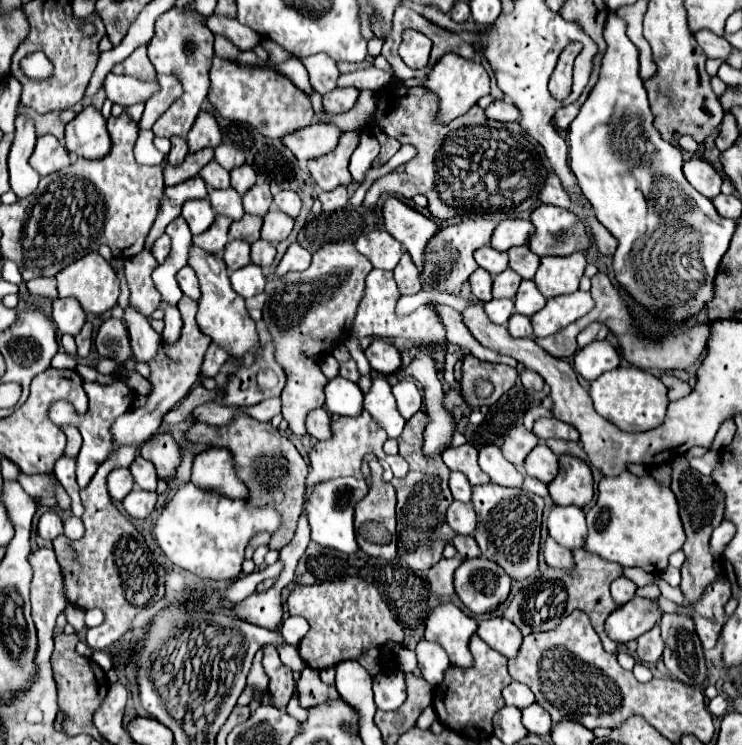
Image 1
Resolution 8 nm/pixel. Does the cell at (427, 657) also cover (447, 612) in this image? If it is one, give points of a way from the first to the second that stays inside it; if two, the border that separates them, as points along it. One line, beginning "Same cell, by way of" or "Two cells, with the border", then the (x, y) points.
Two cells, with the border (425, 638), (428, 641), (439, 643), (446, 650), (446, 653), (448, 654), (448, 657), (451, 661), (451, 666)

